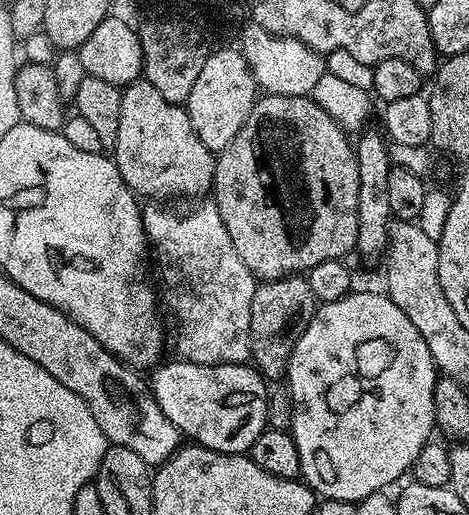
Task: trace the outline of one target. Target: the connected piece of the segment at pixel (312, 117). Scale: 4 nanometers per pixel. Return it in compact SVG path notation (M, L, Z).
M271 93L268 95L258 96L256 103L251 107L251 115L243 123L243 127L239 127L239 135L235 135L235 139L231 139L231 143L227 143L227 147L220 150L216 154L213 163L213 188L211 190L211 199L217 204L219 211L219 219L223 219L223 227L227 227L227 235L231 235L231 243L235 243L235 251L239 251L239 259L243 259L243 263L247 263L247 267L253 272L254 277L261 281L274 281L286 275L305 275L311 267L315 267L319 263L327 263L328 261L339 261L348 258L348 253L351 254L357 247L357 208L359 207L359 167L357 166L357 155L355 152L354 142L349 141L350 134L341 127L339 122L336 122L331 115L327 115L323 108L319 107L318 103L313 101L309 95L304 97L288 97L287 95L279 95Z

